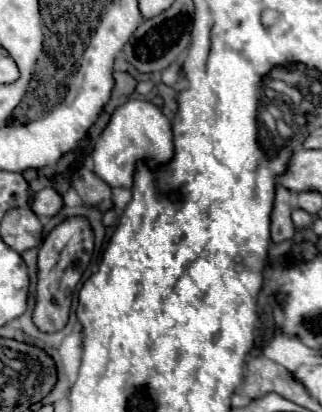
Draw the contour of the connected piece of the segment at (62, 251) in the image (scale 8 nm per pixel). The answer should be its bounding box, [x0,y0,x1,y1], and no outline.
[33,217,93,333]

